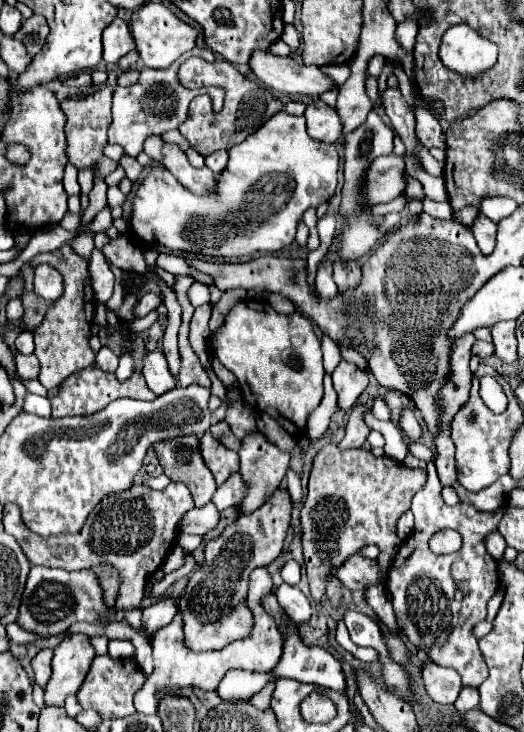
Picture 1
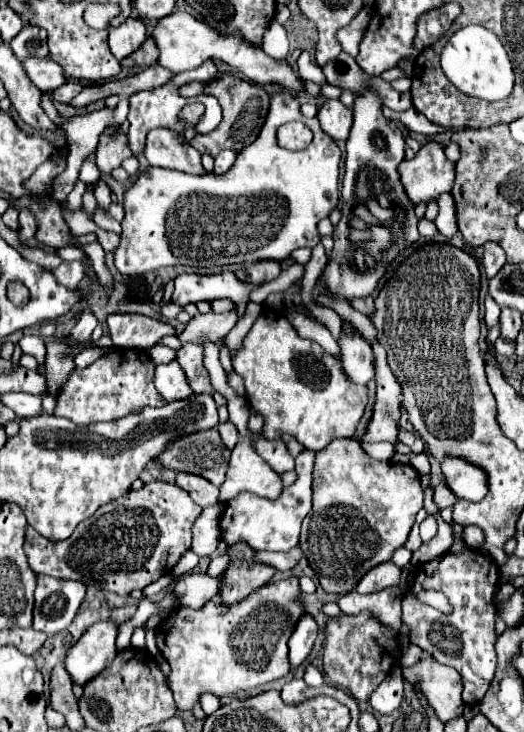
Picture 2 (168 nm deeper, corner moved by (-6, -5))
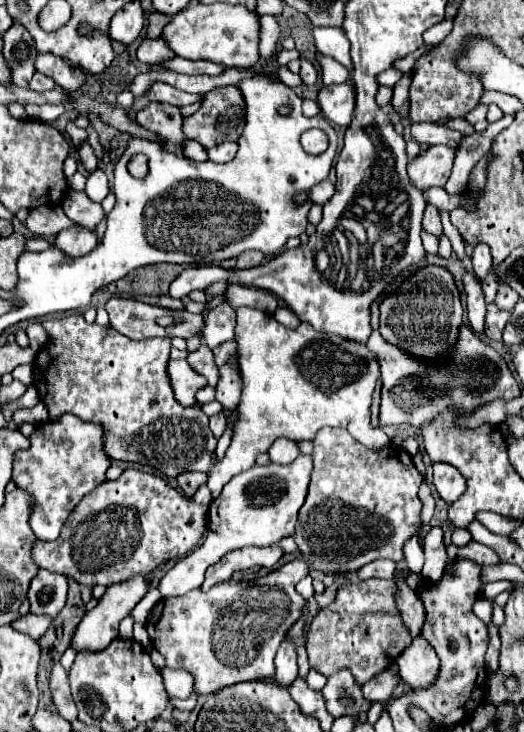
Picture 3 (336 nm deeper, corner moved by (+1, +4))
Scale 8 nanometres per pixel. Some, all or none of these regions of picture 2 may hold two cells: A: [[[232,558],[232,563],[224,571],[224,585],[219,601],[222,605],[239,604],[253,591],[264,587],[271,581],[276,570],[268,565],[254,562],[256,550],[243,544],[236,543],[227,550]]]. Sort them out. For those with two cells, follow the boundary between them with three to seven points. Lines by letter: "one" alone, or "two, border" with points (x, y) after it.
A: one

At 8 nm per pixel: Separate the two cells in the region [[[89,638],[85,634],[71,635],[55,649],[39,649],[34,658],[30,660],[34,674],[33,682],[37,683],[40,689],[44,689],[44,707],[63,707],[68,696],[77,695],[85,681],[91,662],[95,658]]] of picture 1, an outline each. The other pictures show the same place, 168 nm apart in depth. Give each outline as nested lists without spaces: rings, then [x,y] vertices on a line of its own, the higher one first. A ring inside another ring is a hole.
[[[77,633],[55,647],[51,677],[44,689],[44,707],[63,707],[68,696],[77,695],[95,658],[89,638]]]
[[[44,648],[39,649],[34,658],[30,660],[33,668],[33,682],[37,683],[40,689],[45,689],[45,685],[50,680],[52,673],[52,658],[54,649]]]

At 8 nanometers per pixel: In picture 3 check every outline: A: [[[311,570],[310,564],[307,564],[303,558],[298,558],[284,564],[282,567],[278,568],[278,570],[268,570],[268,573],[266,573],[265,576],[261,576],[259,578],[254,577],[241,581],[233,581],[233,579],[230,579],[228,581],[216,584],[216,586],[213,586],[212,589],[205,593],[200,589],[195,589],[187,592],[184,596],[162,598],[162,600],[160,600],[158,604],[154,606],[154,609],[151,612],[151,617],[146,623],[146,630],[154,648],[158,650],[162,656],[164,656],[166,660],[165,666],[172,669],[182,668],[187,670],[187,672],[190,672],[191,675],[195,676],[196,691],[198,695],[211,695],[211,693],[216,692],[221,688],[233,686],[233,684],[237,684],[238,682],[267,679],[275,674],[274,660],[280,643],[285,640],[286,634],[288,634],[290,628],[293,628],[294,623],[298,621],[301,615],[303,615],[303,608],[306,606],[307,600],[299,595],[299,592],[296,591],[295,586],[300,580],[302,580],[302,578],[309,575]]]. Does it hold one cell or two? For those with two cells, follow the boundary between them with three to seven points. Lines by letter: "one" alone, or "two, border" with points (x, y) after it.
A: one

